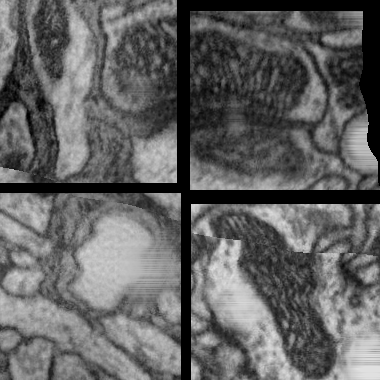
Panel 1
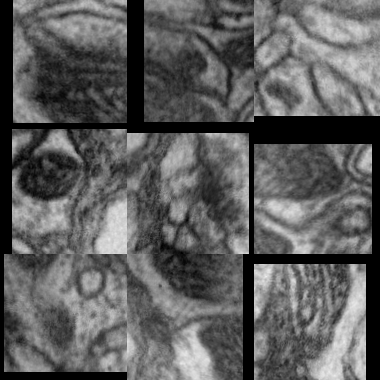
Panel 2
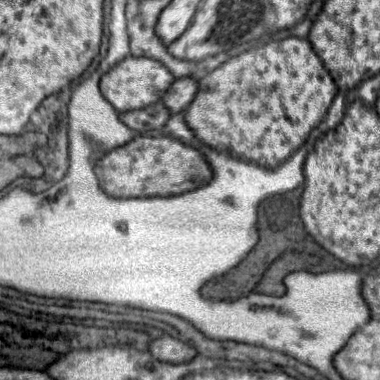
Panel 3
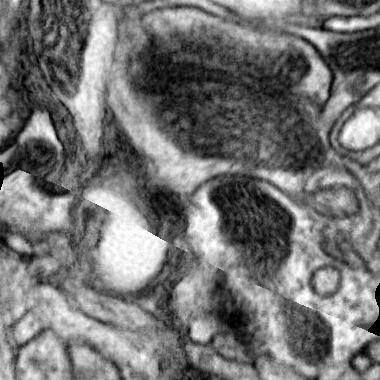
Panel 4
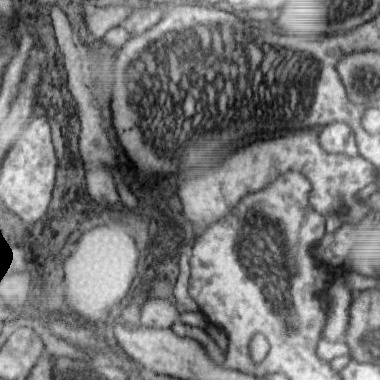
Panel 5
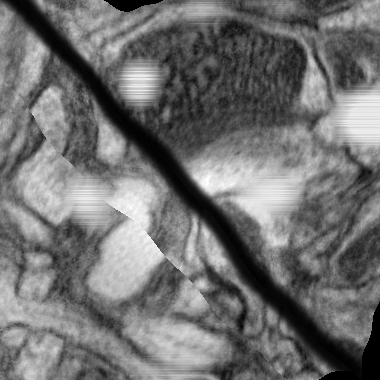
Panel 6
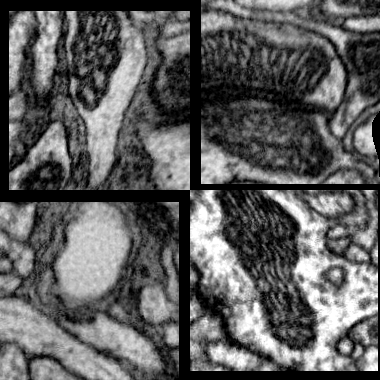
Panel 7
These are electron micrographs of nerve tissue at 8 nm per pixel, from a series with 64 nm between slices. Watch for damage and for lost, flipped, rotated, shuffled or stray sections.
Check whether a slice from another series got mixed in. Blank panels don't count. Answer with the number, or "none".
3

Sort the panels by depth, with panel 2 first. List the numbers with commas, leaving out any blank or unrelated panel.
2, 4, 7, 1, 6, 5

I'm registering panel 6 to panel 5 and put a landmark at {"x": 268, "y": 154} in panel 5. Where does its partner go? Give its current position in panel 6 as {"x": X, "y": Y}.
{"x": 251, "y": 151}

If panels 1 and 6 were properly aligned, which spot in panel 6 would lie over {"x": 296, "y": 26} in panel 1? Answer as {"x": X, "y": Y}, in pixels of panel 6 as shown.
{"x": 295, "y": 9}

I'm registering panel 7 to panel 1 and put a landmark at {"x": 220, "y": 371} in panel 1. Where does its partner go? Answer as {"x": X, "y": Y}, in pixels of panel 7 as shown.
{"x": 201, "y": 343}

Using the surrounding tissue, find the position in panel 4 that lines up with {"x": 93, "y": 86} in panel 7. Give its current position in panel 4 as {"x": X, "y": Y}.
{"x": 66, "y": 71}

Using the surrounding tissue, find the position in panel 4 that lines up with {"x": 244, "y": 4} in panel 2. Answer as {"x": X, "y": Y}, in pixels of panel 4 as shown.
{"x": 353, "y": 7}

